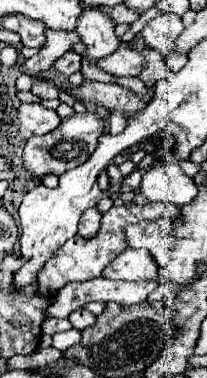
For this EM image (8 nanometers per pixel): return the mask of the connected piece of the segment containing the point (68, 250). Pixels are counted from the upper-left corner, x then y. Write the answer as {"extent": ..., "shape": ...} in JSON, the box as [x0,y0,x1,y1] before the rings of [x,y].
{"extent":[38,202,180,296],"shape":[[[148,202],[146,206],[112,206],[100,222],[100,230],[96,236],[92,238],[82,238],[82,236],[74,236],[70,238],[62,248],[58,248],[54,252],[54,256],[48,260],[48,264],[44,264],[44,268],[40,270],[38,276],[38,296],[52,296],[56,294],[60,288],[64,288],[70,282],[84,282],[84,280],[92,280],[92,278],[102,278],[102,270],[120,254],[126,250],[126,226],[128,224],[138,224],[138,222],[146,222],[146,220],[158,220],[158,218],[172,218],[176,220],[180,216],[180,208],[172,206],[172,204],[154,204]]]}

